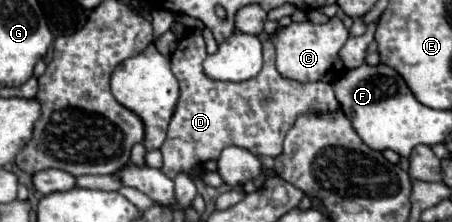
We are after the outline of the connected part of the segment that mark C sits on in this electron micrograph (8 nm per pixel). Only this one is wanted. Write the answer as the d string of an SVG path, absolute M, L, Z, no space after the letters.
M338 16L330 18L326 24L312 24L312 22L292 22L290 26L282 28L272 36L272 42L276 46L276 66L278 72L284 78L296 80L296 82L334 82L336 76L344 70L344 64L338 58L340 48L348 40L348 30L344 28L342 20Z

